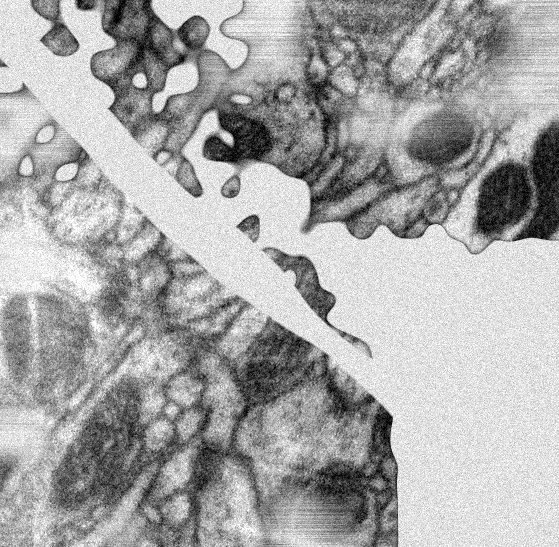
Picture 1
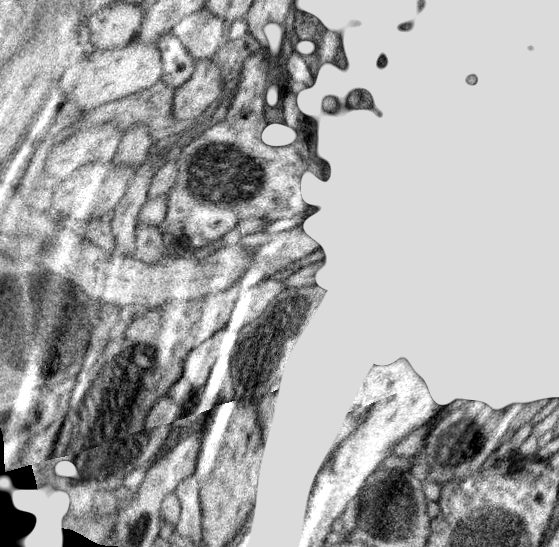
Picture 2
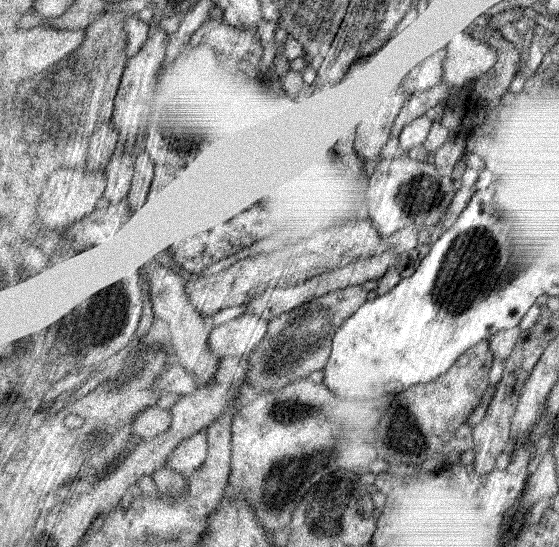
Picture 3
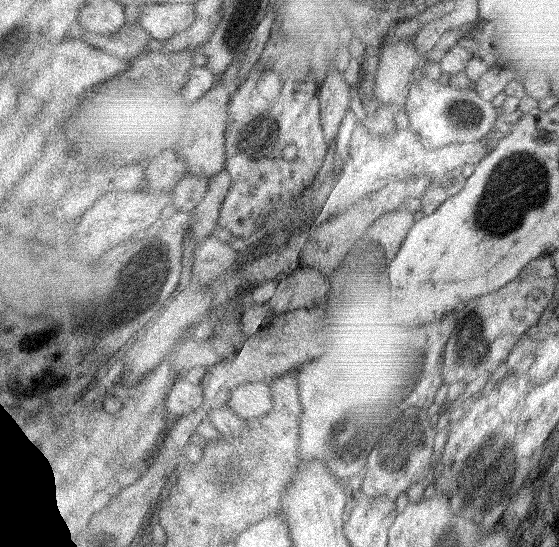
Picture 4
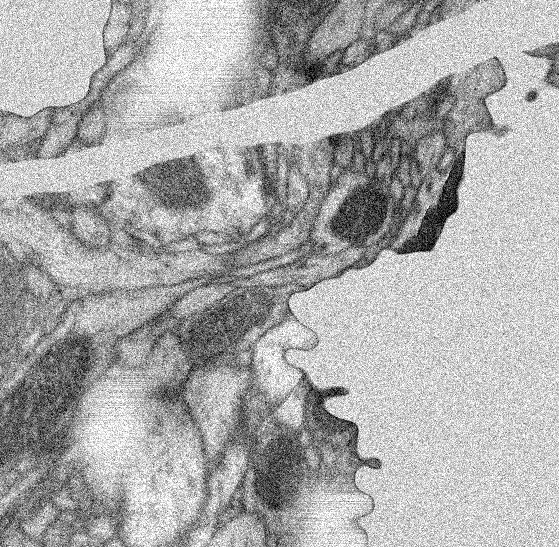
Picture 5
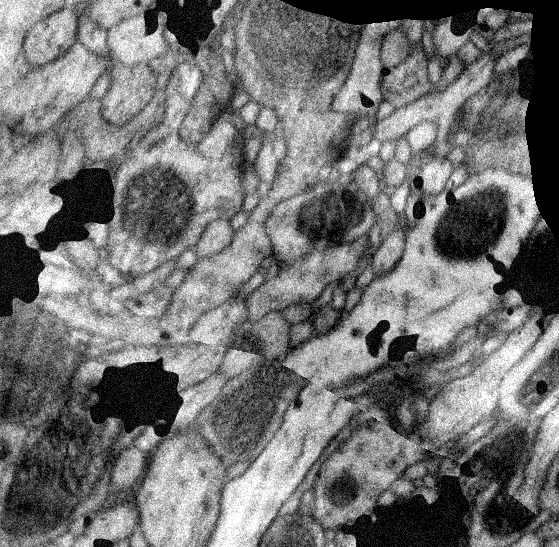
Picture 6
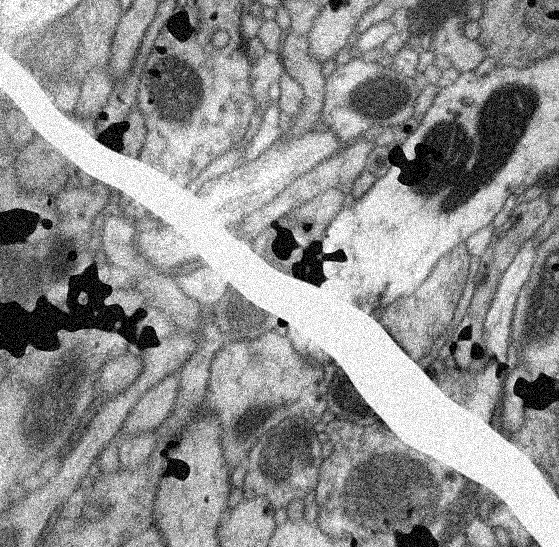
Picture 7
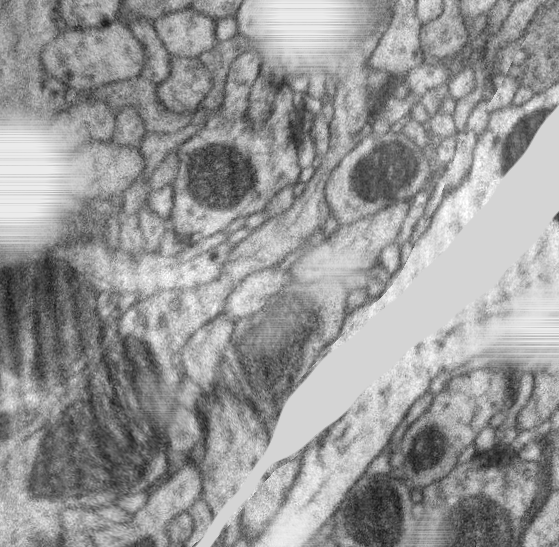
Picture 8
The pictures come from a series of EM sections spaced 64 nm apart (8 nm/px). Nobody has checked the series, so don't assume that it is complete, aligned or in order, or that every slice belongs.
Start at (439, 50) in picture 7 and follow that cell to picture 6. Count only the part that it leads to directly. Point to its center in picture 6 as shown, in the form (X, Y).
(434, 177)

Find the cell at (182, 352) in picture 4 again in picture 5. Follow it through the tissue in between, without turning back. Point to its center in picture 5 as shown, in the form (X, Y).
(136, 348)

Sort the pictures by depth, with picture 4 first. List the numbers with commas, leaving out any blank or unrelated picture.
4, 3, 7, 1, 5, 2, 8, 6

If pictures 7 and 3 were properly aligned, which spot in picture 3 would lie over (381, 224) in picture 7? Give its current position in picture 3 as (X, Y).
(400, 323)

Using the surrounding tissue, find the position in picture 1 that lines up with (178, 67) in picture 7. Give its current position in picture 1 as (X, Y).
(240, 121)

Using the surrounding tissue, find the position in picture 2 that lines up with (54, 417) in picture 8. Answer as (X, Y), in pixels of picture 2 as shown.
(61, 414)

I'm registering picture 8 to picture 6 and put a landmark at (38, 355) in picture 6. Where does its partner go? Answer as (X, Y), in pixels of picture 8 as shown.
(71, 323)

